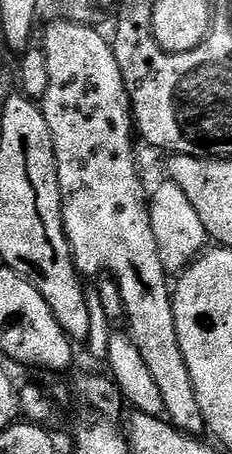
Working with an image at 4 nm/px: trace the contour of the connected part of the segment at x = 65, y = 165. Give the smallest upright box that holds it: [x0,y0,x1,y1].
[40,20,207,436]

